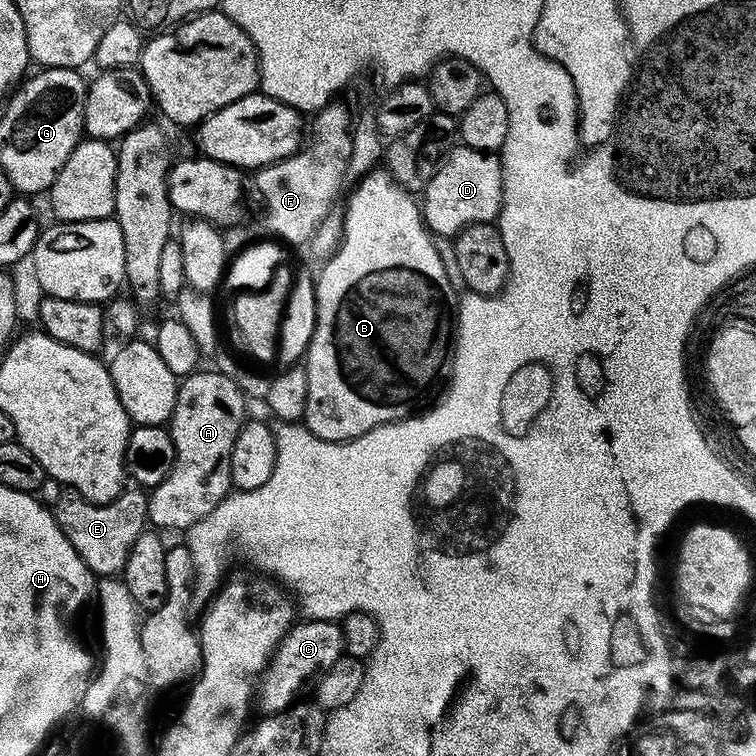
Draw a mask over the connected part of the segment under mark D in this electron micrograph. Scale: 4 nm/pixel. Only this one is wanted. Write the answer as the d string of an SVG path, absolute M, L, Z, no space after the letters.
M463 146L453 147L452 151L441 159L439 168L422 193L425 225L429 233L437 237L455 237L457 232L471 224L491 224L499 217L503 204L504 166L501 157L494 152Z

